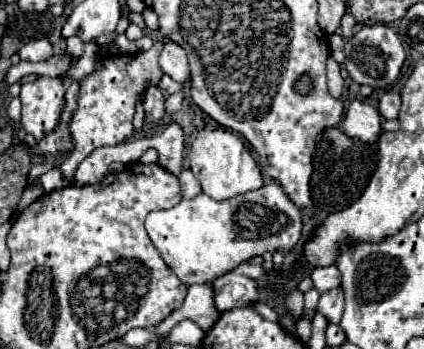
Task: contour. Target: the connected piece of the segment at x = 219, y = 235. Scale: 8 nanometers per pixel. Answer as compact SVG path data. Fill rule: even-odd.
M270 183L228 201L214 201L206 193L194 199L182 199L172 209L152 211L146 217L146 231L164 263L184 285L212 283L220 275L264 253L290 253L302 237L302 213L278 183ZM264 207L272 213L286 215L286 223L278 233L264 233Z

